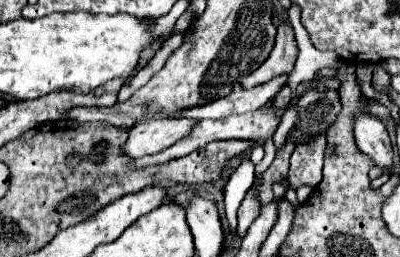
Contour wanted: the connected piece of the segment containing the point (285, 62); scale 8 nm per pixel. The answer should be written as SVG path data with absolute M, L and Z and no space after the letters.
M281 20L277 26L277 38L275 38L275 46L271 50L271 56L255 72L245 76L241 80L241 86L253 88L253 86L259 86L263 82L269 82L271 78L275 78L279 74L289 74L295 66L297 52L299 50L297 50L293 28L287 20Z

